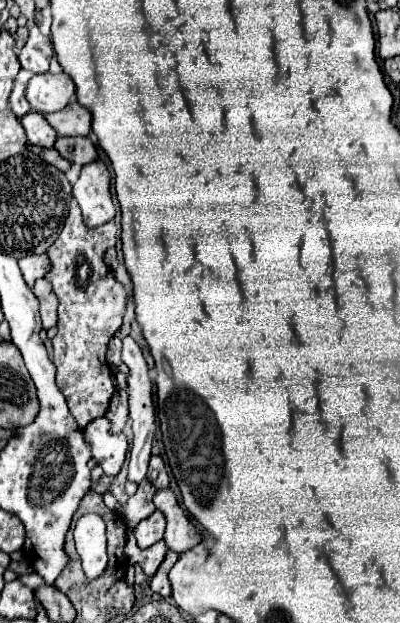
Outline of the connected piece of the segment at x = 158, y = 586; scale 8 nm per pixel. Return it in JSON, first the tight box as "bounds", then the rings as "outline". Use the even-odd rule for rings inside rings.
{"bounds":[151,551,179,599],"outline":[[[169,551],[169,553],[167,553],[167,557],[165,557],[165,561],[161,563],[161,567],[157,569],[157,573],[155,573],[155,575],[153,575],[153,579],[151,579],[151,589],[153,589],[155,593],[159,593],[163,599],[171,597],[171,585],[169,585],[167,573],[169,573],[169,569],[175,565],[177,557],[179,557],[177,553]]]}

